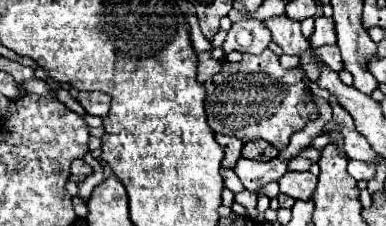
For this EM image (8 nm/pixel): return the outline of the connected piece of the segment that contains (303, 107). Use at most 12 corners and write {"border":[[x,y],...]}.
{"border":[[271,49],[203,85],[215,133],[283,151],[317,117]]}

